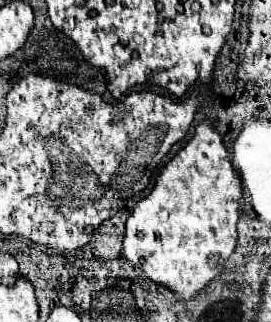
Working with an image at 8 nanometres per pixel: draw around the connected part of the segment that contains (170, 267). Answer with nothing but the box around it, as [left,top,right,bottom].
[123,121,241,299]

